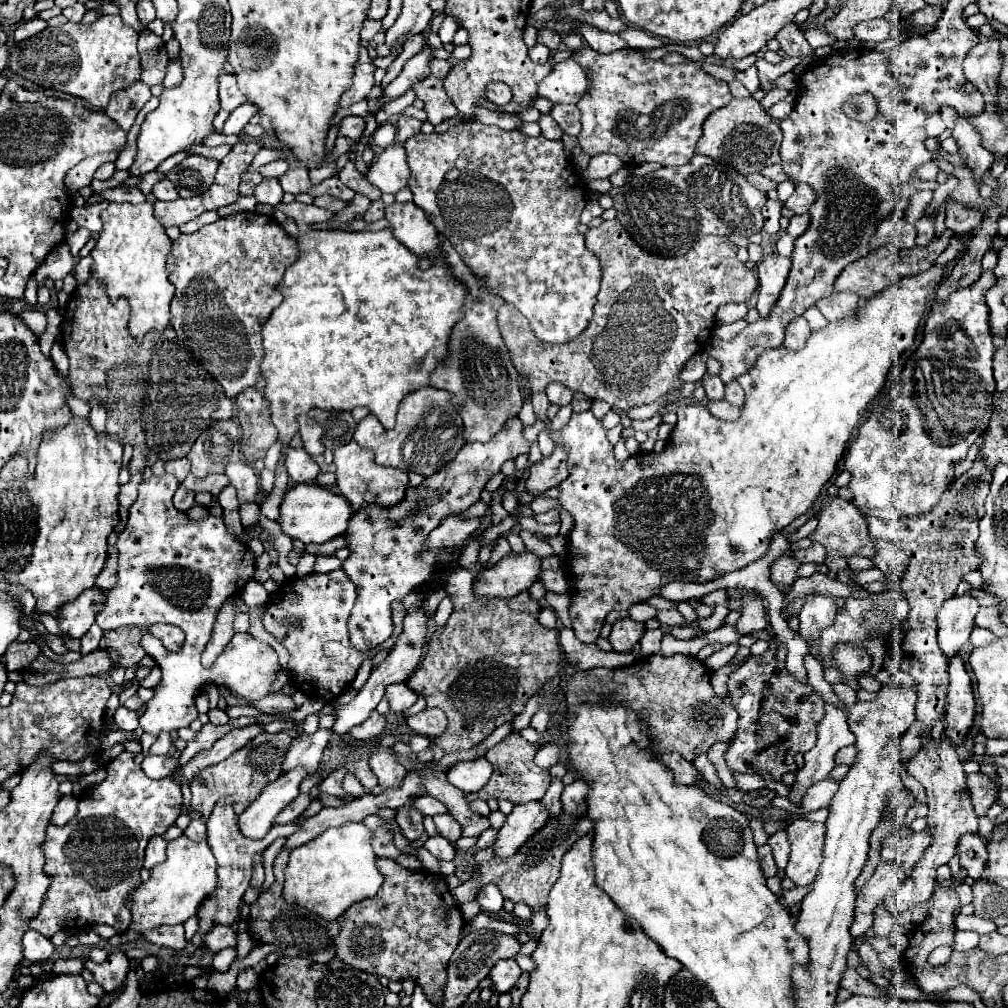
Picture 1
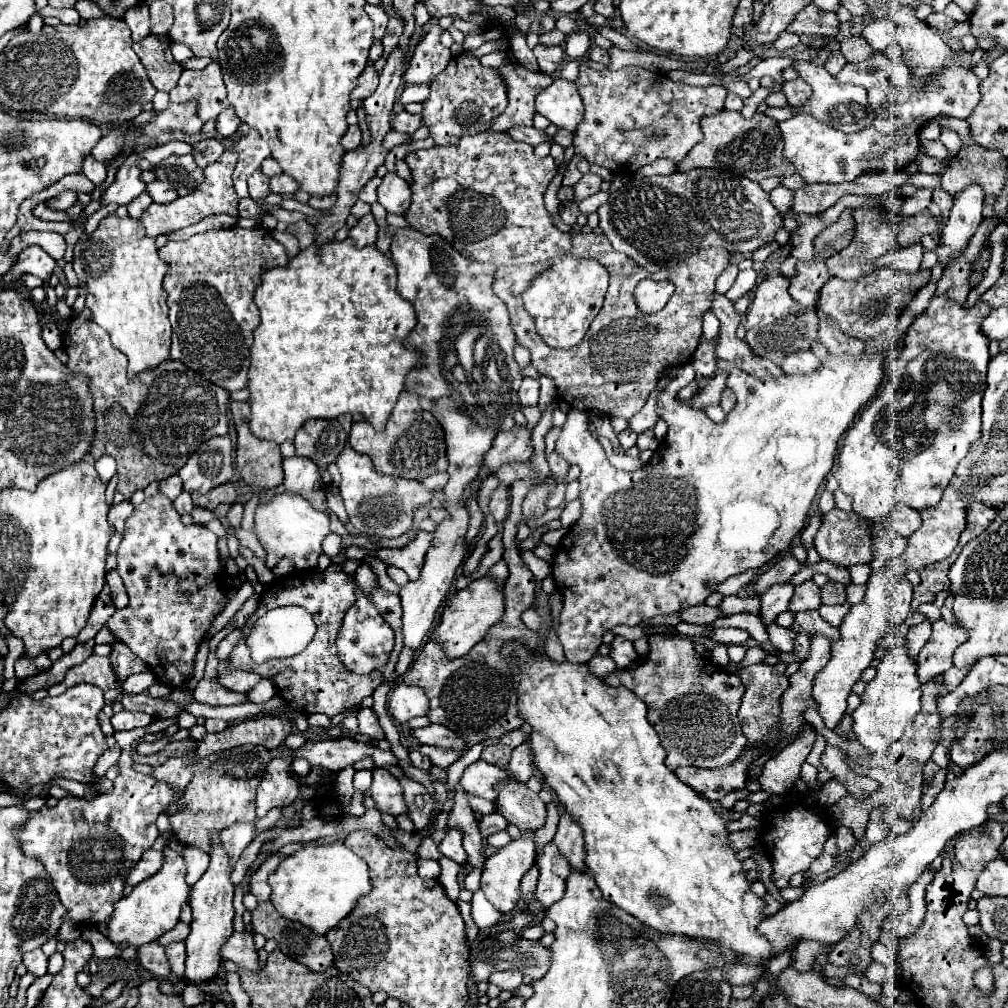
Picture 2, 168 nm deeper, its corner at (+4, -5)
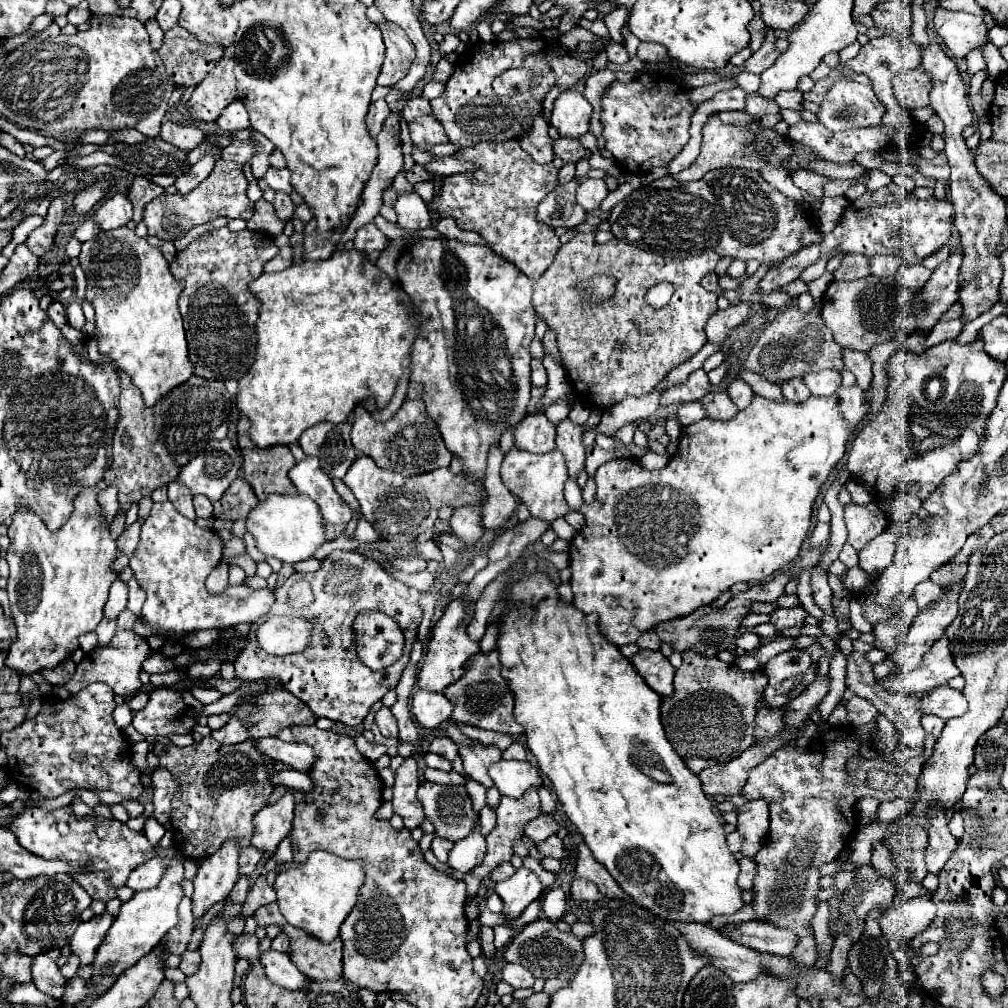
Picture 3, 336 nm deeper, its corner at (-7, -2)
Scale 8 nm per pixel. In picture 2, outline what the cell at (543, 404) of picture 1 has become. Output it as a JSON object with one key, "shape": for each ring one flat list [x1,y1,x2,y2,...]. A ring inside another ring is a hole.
{"shape":[[524,378,522,386,520,386,520,404,522,406,536,406,538,404,538,392,540,392,540,384,534,378]]}

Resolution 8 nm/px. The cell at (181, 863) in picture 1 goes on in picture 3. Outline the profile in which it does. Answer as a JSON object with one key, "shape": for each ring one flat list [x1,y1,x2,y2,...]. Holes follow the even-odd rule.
{"shape":[[175,863,173,867,169,867,169,871,165,873,165,879,161,879,161,883,155,889,139,891,133,895,133,899,129,899,127,903,121,905,121,911,115,917,115,923,111,925,111,929,107,931,107,937,103,939,101,947,97,949,95,961,91,965,95,969,91,983,95,985,99,995,105,993,117,981,117,975,121,975,125,969,135,965,143,955,147,955,151,949,155,949,159,945,159,941,163,939,163,935,171,927,177,925,177,921,179,921,177,907,183,899,183,889,181,889,183,879,185,879,183,863]]}

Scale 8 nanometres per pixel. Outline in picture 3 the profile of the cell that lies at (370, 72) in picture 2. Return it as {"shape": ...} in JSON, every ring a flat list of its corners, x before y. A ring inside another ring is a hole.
{"shape":[[385,23,385,25,379,25,379,29,383,31,383,41,387,51,385,51,385,63,377,77,377,85,391,87,407,75,415,59,415,47,399,27]]}

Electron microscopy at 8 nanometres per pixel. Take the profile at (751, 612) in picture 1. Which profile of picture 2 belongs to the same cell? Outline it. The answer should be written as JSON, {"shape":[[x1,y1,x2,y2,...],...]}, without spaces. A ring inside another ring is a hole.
{"shape":[[770,624,766,626,768,628,768,634,770,634,770,642,782,650,782,652,792,652,794,648,794,638,798,632,794,632,792,628,782,628,778,624]]}

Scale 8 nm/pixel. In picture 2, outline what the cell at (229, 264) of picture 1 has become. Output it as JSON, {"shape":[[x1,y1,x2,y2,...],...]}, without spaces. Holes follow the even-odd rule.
{"shape":[[222,228,196,234,184,242,168,242,158,250,160,258,168,264,164,278,164,290,168,292,168,318,172,322,172,350,170,356,190,366,204,380,214,382,228,392,242,390,246,386,246,374,250,366,252,332,260,324,260,312,254,304,254,290,262,272,276,266,286,266,288,258,284,246,278,244,264,228]]}

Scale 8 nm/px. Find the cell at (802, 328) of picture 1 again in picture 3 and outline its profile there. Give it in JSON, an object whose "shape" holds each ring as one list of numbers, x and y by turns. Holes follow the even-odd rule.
{"shape":[[823,369,805,375,803,381,813,395,831,395,841,385,841,375,835,369]]}

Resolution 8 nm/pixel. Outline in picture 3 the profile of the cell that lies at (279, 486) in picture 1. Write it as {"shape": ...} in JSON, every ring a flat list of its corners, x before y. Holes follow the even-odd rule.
{"shape":[[351,249,351,251,337,251,331,259,325,261,303,261,295,263,285,271,279,273,263,273,259,279,251,283,251,293,257,295,261,301,259,309,259,321,257,321,257,359,249,373,239,379,239,393,237,393,237,407,241,415,247,415,251,419,251,439,257,447,271,447,271,445,289,445,301,437,301,433,309,427,313,427,319,421,333,421,333,423,343,423,347,415,355,409,355,405,375,399,377,409,385,409,387,403,391,401,395,387,403,375,403,359,411,355,411,345,417,339,419,327,421,327,421,313,413,305,413,299,405,295,399,283,391,281,387,273,383,273,363,251]]}

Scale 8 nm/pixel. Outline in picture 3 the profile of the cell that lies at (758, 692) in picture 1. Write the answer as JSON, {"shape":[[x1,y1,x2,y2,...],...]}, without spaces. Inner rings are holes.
{"shape":[[789,649,765,665,765,675,769,683,763,691,763,701,769,709,779,709,813,681,815,667,807,651]]}

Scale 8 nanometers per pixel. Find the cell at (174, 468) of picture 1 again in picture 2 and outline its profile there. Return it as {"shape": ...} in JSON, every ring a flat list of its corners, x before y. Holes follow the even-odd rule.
{"shape":[[170,476,170,478,166,478,166,480,162,480,158,484,158,490,162,494,166,494,170,500,176,500,180,496,180,492,182,492,182,480,178,476]]}

